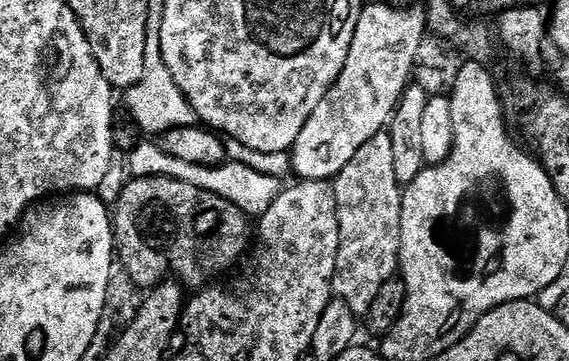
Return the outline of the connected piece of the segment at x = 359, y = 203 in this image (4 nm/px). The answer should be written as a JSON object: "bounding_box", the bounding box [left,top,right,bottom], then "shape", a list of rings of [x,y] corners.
{"bounding_box":[332,132,402,317],"shape":[[[388,132],[366,141],[334,179],[338,209],[338,261],[332,278],[335,298],[344,299],[357,317],[376,303],[380,290],[400,269],[402,185],[394,173],[394,149]]]}

